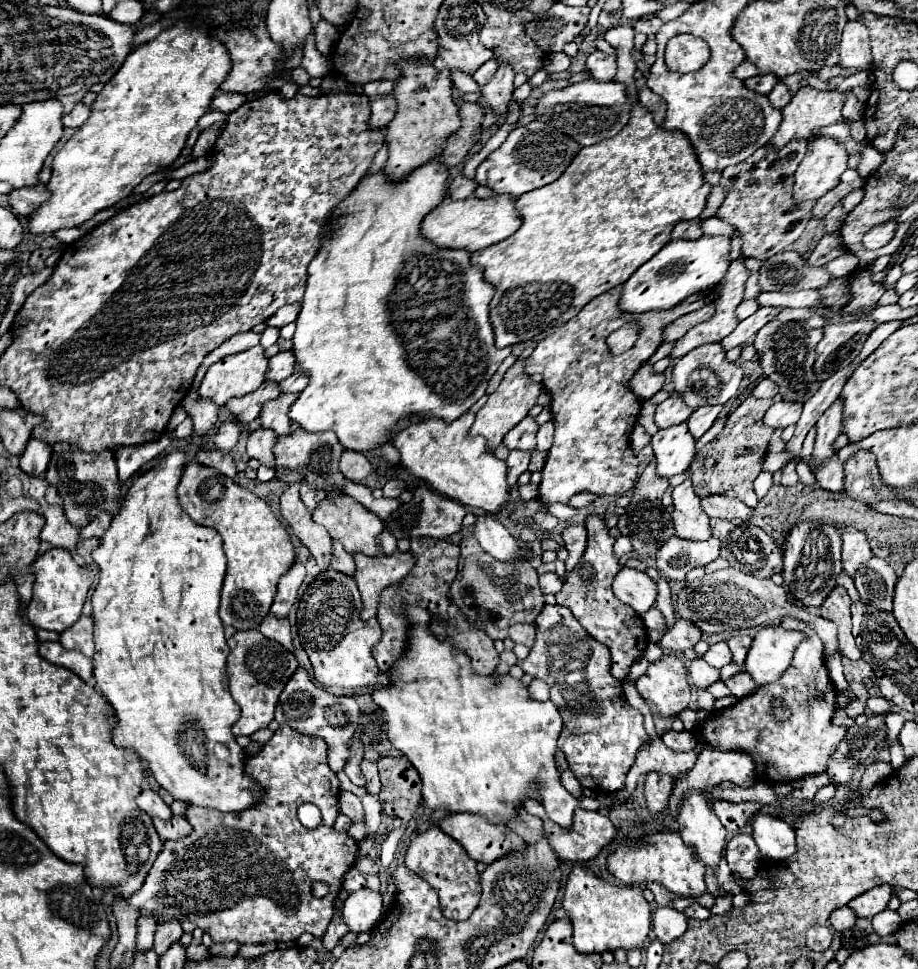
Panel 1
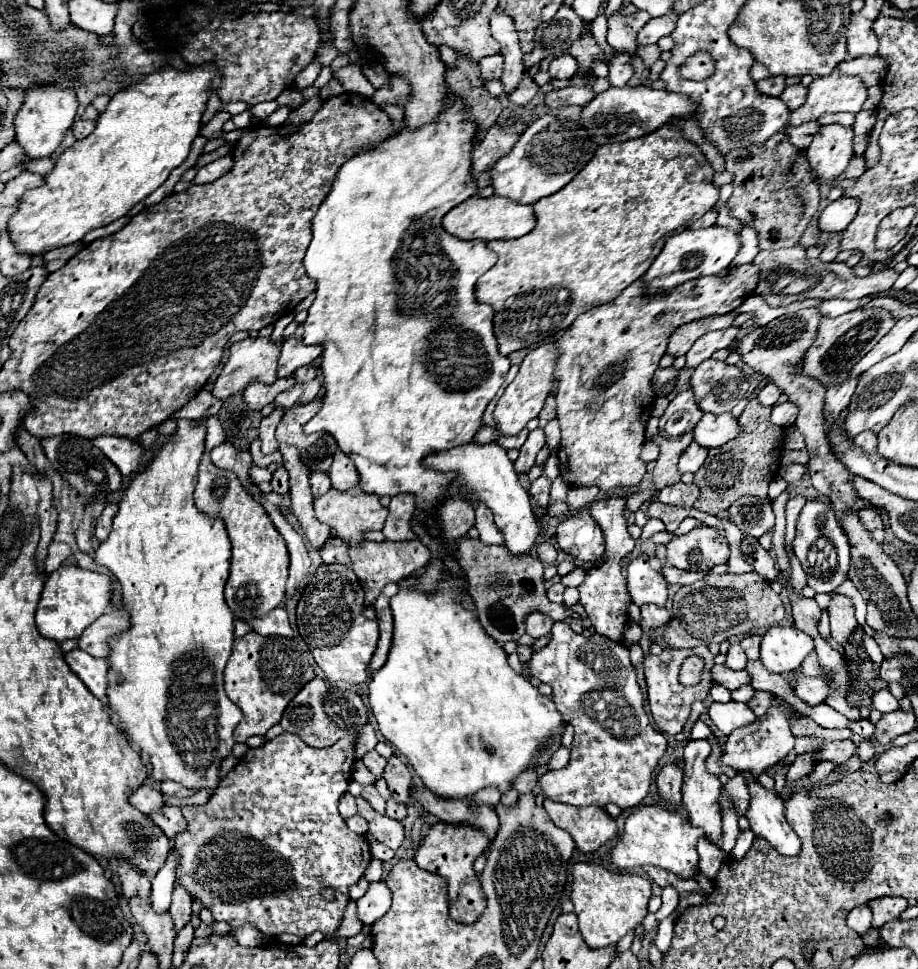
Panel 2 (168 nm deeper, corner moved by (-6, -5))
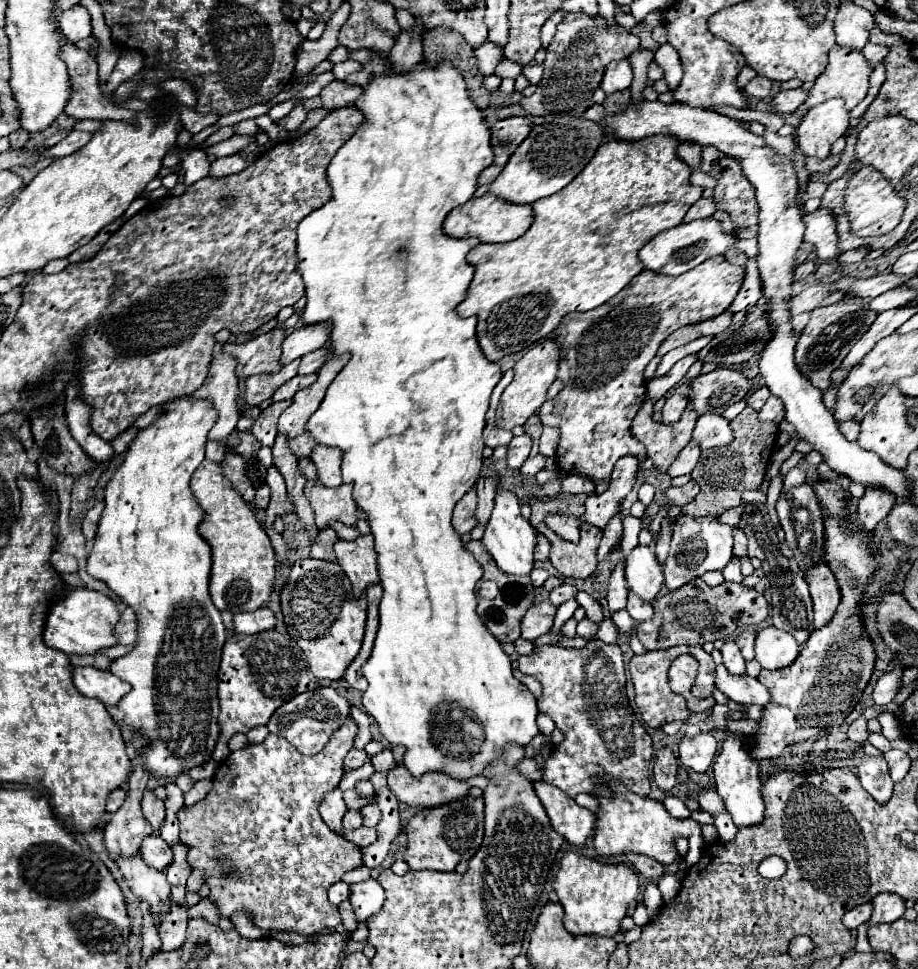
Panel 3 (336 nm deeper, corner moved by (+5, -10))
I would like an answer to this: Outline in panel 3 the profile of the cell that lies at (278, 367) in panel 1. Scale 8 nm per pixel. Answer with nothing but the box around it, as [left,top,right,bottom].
[281,327,329,365]

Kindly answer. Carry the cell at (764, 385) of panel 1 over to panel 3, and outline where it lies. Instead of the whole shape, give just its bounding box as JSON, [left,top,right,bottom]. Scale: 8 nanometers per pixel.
[747,387,771,411]

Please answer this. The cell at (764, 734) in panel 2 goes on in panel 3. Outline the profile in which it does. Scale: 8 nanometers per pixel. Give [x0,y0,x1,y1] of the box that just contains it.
[749,481,879,761]

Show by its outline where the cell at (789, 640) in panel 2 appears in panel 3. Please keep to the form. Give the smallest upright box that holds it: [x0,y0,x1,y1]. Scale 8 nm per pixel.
[755,627,799,671]

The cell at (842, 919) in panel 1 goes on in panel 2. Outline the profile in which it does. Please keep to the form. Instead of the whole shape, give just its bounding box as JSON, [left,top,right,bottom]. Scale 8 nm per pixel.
[848,904,872,934]

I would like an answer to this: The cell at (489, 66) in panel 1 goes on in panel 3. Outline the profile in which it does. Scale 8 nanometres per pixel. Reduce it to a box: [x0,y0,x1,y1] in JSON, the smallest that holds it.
[475,41,503,77]

